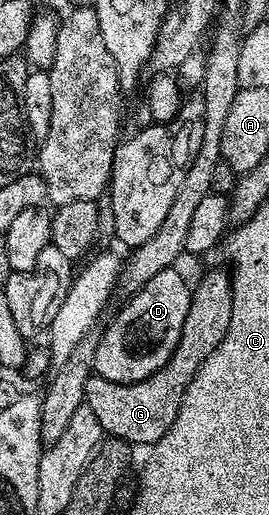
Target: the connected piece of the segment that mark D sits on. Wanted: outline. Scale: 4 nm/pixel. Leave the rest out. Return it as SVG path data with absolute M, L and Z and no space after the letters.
M173 267L161 271L132 294L118 311L117 318L106 327L105 334L100 334L94 361L96 376L130 385L147 379L171 359L179 335L183 335L183 323L193 298L190 282L185 282L176 271Z

